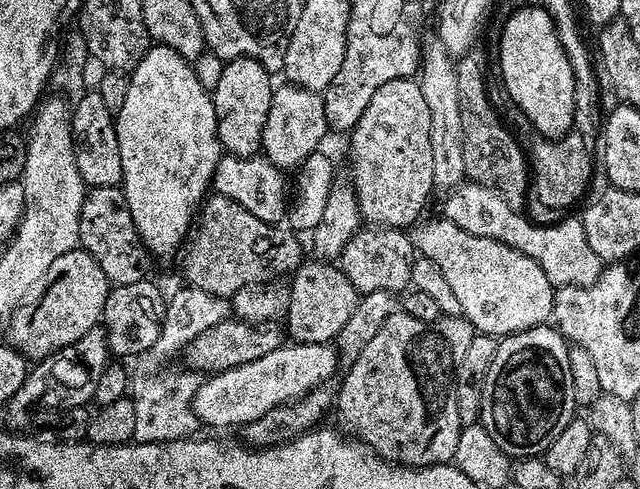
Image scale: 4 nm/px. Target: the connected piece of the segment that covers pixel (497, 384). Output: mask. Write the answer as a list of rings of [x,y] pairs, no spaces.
[[[548,324],[537,325],[527,331],[502,337],[497,342],[495,363],[487,371],[487,383],[483,387],[483,403],[479,423],[495,439],[495,443],[510,459],[541,457],[559,439],[563,427],[571,423],[575,416],[573,384],[571,383],[571,363],[569,345],[556,328]]]

